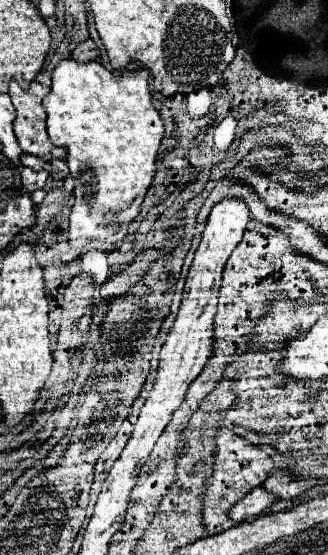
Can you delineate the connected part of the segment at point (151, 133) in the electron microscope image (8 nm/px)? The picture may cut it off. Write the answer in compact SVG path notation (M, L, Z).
M73 58L63 60L53 72L53 86L49 96L43 98L43 106L47 110L47 132L51 142L67 148L67 164L71 176L75 182L83 182L81 186L77 186L83 190L81 196L91 198L87 194L95 192L93 188L95 184L89 186L89 182L103 182L105 186L101 188L123 188L123 192L127 190L127 196L123 198L123 208L127 208L127 218L135 218L157 172L155 160L163 140L163 120L151 104L149 72L137 70L137 72L113 74L105 70L99 62L79 64Z

